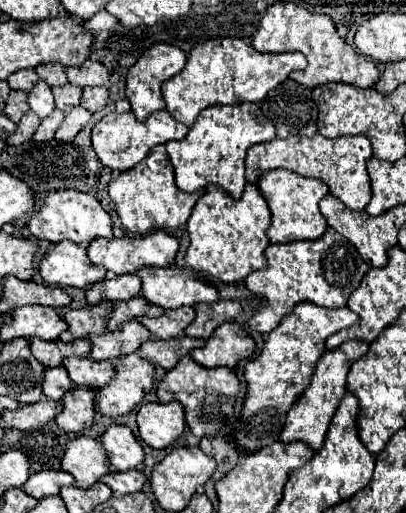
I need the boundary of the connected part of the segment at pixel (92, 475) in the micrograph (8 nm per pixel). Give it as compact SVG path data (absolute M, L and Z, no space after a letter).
M78 436L66 444L60 464L64 472L74 476L78 488L90 488L110 472L102 444L86 436Z

